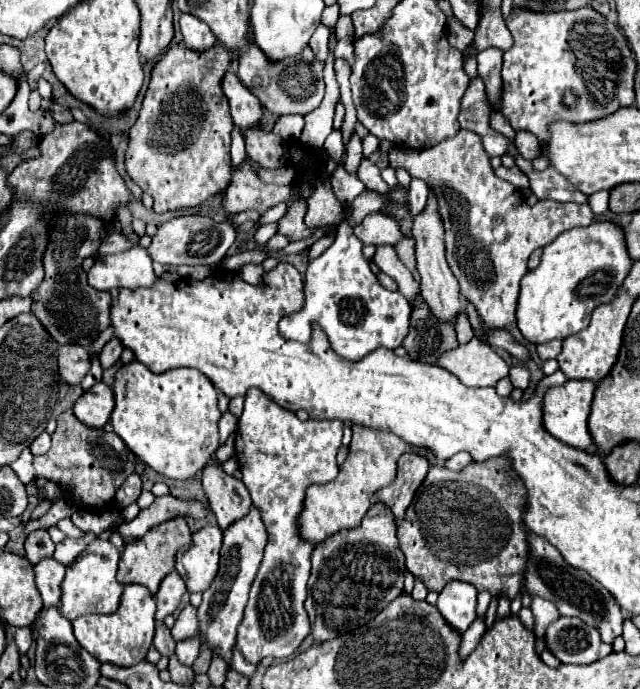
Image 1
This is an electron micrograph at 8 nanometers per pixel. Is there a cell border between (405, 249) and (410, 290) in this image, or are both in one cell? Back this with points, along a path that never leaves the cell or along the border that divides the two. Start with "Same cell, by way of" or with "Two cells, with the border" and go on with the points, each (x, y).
Two cells, with the border (395, 247), (398, 258), (404, 263), (404, 266), (406, 266), (406, 268), (408, 268), (408, 270), (410, 270), (410, 272), (412, 273)

